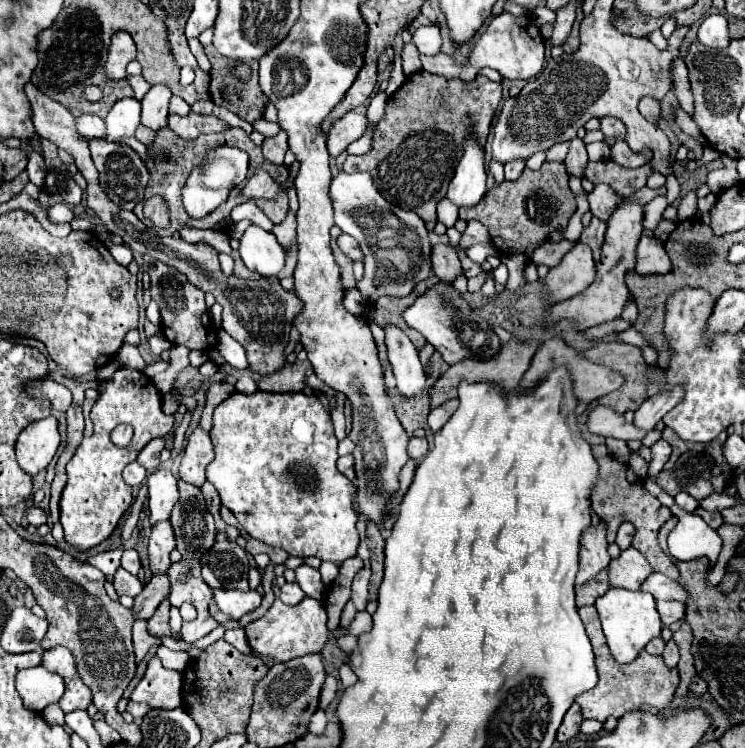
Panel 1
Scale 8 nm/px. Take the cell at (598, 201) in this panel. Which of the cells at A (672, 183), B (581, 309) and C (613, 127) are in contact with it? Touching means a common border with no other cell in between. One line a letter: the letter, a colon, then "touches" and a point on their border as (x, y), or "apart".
A: apart
B: touches (611, 213)
C: apart

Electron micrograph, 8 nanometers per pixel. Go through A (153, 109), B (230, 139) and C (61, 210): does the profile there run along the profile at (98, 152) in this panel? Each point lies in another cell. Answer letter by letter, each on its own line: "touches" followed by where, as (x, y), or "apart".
A: apart
B: touches (147, 182)
C: apart

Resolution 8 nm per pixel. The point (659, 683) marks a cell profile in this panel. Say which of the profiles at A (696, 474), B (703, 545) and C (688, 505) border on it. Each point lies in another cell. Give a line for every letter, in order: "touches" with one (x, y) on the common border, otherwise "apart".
A: apart
B: apart
C: apart

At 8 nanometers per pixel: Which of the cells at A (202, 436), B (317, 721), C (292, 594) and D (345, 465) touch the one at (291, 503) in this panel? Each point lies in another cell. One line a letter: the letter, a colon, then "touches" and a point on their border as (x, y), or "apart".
A: touches (214, 455)
B: apart
C: apart
D: touches (341, 472)

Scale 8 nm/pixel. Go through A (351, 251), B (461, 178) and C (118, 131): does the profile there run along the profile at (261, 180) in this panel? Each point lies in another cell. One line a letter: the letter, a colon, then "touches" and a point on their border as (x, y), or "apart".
A: apart
B: apart
C: apart

